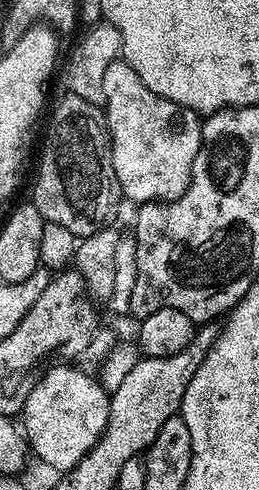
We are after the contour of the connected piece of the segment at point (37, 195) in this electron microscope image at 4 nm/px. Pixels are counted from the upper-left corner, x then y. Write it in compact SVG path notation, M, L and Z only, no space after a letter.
M71 91L64 95L49 116L31 203L45 221L63 226L76 238L84 238L110 223L109 215L123 197L115 178L113 143L102 105L87 102L87 98L79 98Z

